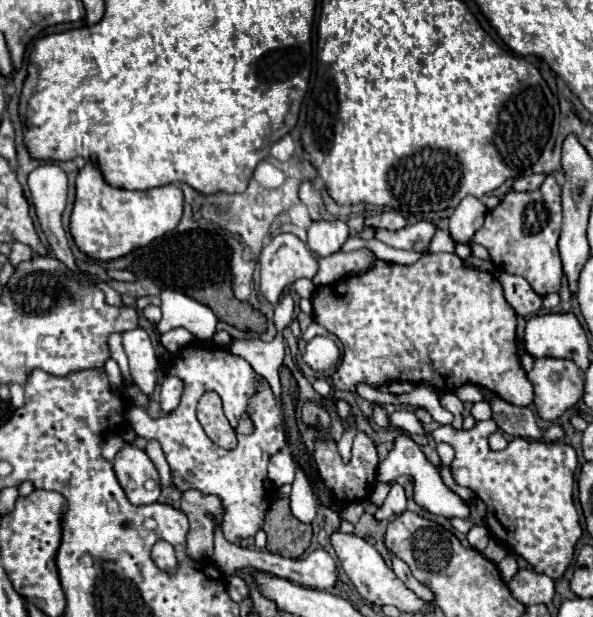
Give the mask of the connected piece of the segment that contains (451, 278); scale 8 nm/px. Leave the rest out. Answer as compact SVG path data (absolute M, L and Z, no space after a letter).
M423 254L411 266L401 266L401 264L393 264L393 262L385 262L385 260L373 260L369 270L365 270L363 274L351 274L351 278L345 276L333 284L317 286L313 296L311 296L311 304L313 304L313 312L311 312L313 320L317 324L321 324L325 330L329 330L331 334L335 334L345 348L341 366L331 376L335 390L347 390L347 392L355 394L357 384L361 384L361 382L369 384L373 388L379 388L387 382L411 382L411 384L427 384L439 394L449 394L449 392L455 392L457 388L461 388L463 384L469 382L469 384L475 384L475 386L481 386L481 388L495 392L499 398L503 398L515 406L531 406L533 404L533 386L531 386L531 382L529 382L529 378L527 378L527 374L519 362L519 356L517 356L517 344L515 344L515 338L517 338L517 334L515 334L517 320L515 318L517 316L515 316L515 310L507 304L507 300L503 296L503 288L491 272L483 272L483 270L467 266L457 254Z

